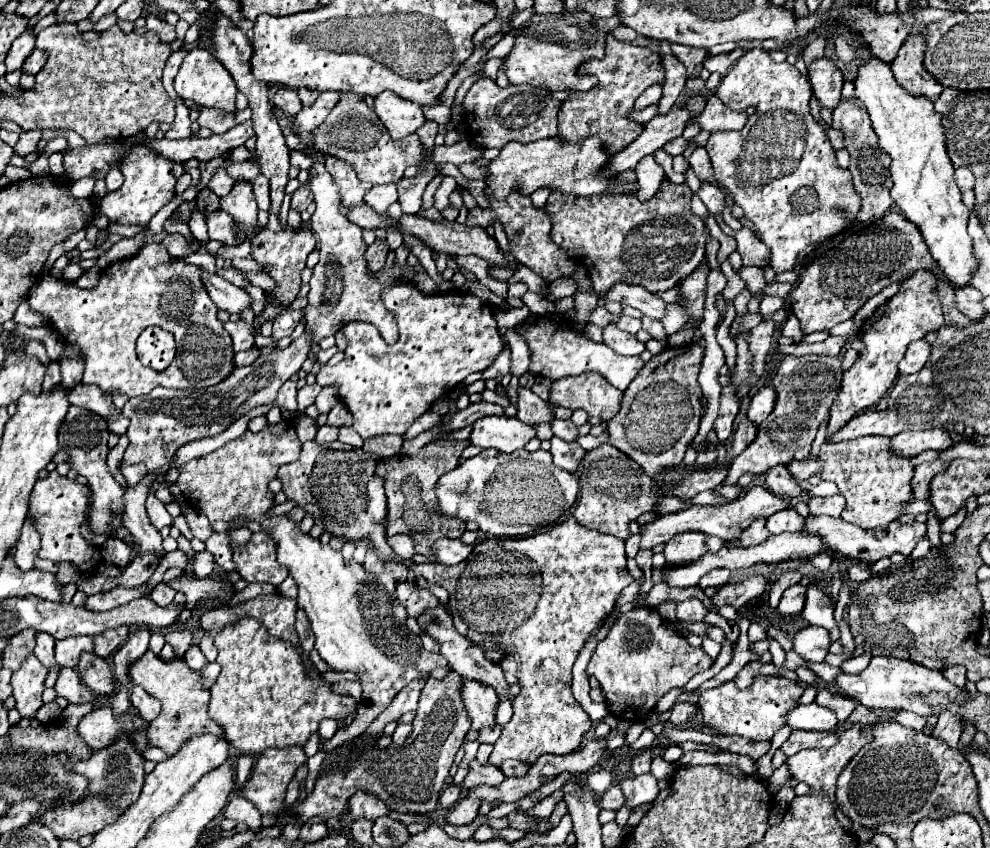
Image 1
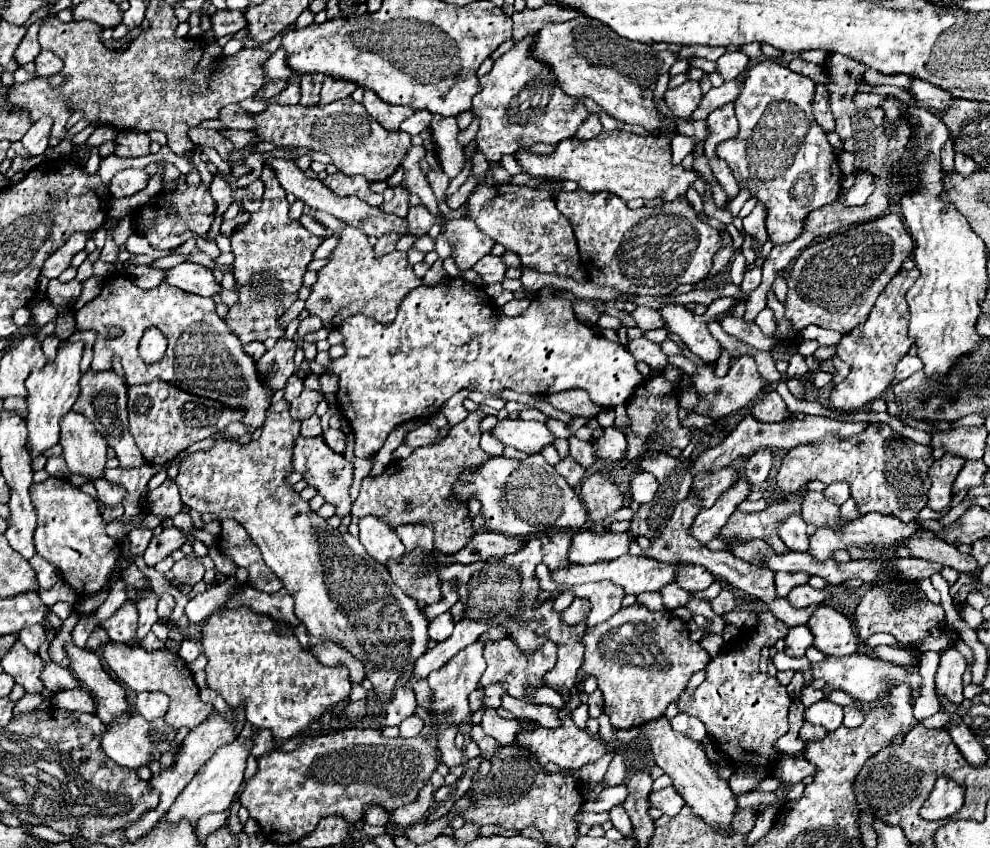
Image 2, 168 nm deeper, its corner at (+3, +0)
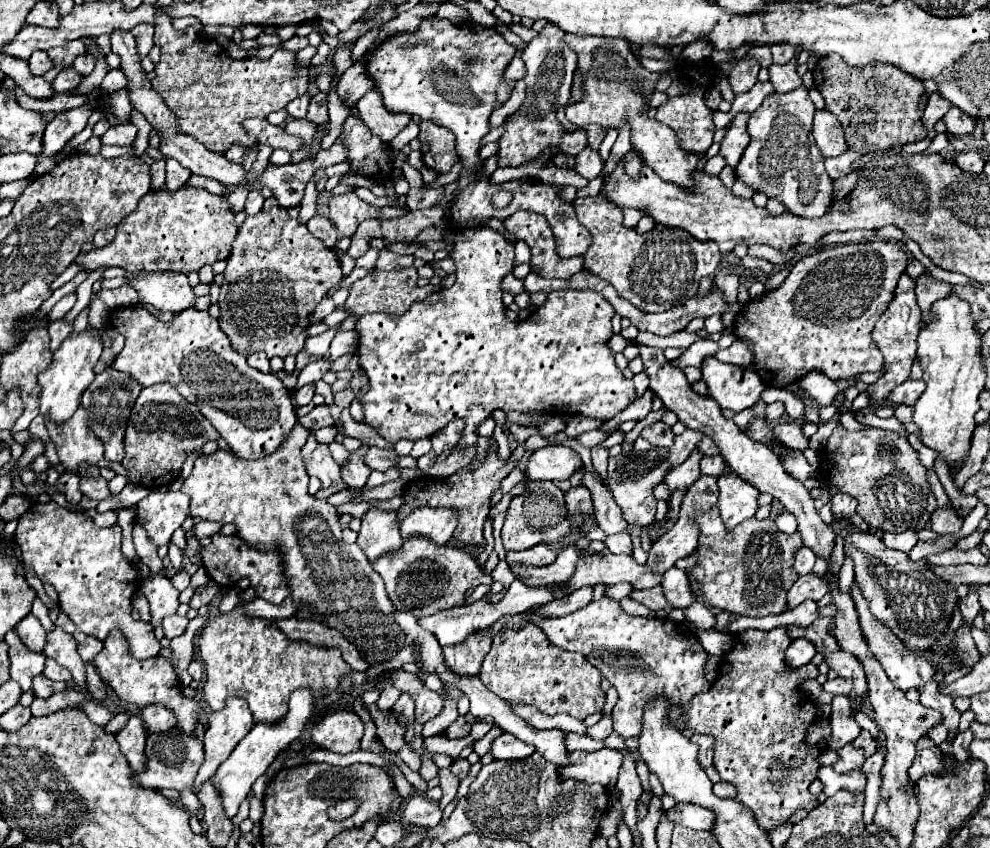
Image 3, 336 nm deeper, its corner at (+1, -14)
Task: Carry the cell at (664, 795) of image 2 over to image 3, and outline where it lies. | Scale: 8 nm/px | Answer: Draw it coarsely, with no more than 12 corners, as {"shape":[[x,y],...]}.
{"shape":[[675,804],[665,814],[693,830],[711,830],[711,810]]}

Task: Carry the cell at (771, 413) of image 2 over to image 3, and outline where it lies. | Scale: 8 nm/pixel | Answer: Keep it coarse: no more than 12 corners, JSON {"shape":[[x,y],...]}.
{"shape":[[777,422],[773,436],[793,450],[805,450],[807,438],[797,422]]}

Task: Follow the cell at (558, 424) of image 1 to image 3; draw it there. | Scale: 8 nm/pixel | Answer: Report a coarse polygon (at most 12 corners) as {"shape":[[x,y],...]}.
{"shape":[[585,470],[595,520],[607,534],[625,532],[627,522],[597,474]]}

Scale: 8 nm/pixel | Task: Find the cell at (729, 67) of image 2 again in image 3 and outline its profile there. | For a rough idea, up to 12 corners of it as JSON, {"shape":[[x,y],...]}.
{"shape":[[741,60],[731,70],[729,84],[735,94],[751,90],[761,66]]}

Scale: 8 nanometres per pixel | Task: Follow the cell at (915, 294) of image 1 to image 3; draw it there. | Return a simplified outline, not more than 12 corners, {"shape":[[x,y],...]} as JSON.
{"shape":[[899,278],[887,312],[871,332],[885,356],[867,390],[881,406],[909,378],[921,310],[915,282]]}

